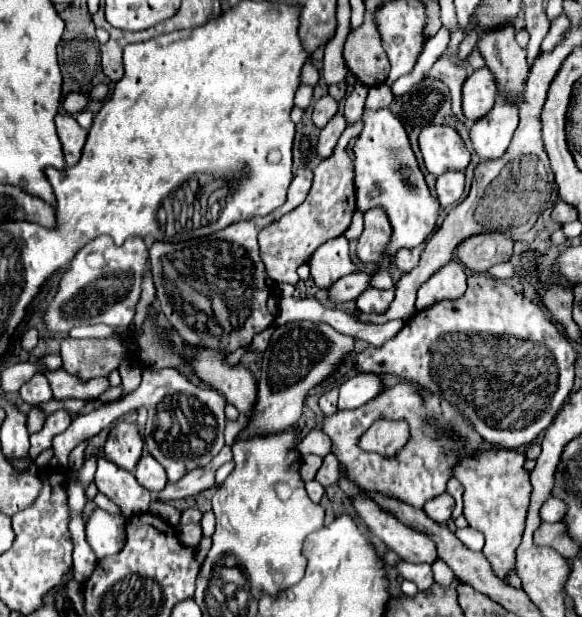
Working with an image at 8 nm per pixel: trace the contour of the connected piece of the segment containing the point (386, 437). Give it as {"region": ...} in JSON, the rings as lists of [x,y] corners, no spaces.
{"region":[[[378,421],[360,439],[360,447],[380,455],[394,455],[408,439],[408,427],[400,421]]]}

